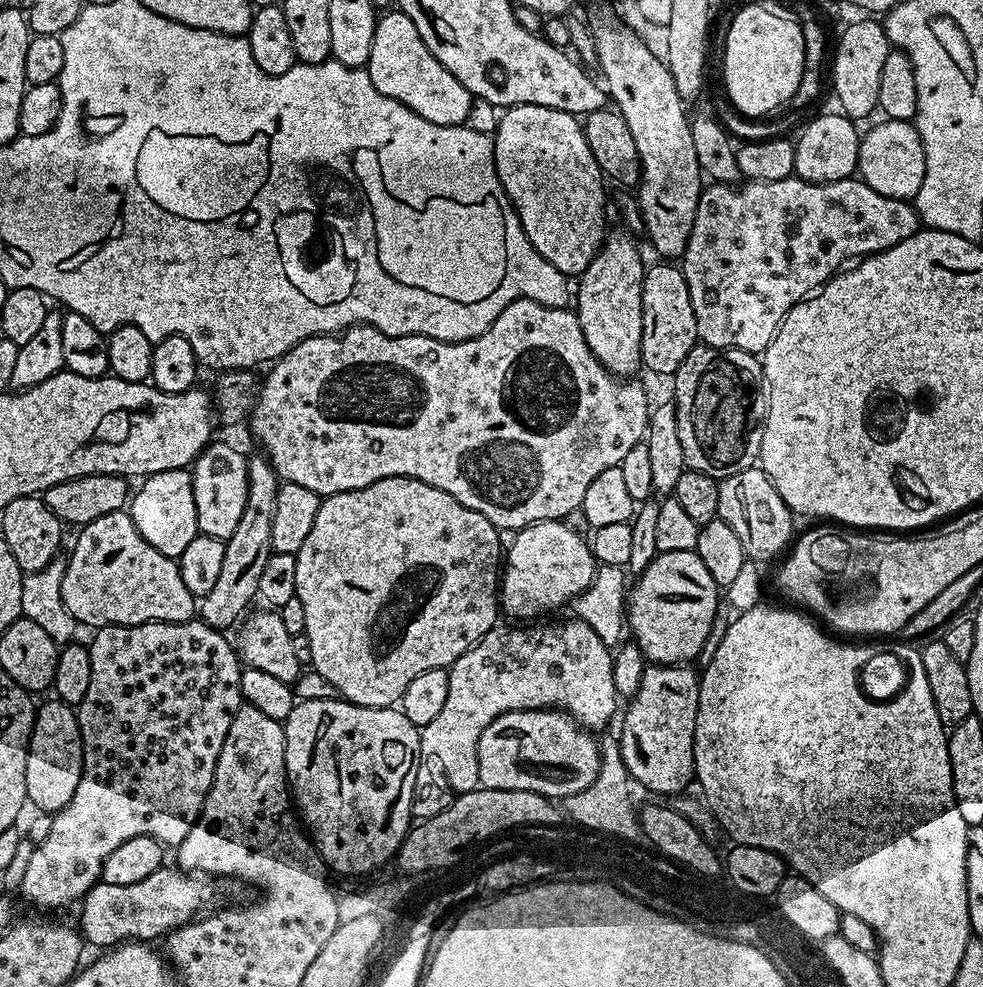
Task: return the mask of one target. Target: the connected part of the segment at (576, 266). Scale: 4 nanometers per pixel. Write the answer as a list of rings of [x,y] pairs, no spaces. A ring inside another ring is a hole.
[[[519,104],[518,106],[507,109],[507,111],[499,117],[499,124],[495,130],[494,139],[496,142],[496,149],[494,150],[496,173],[502,182],[505,194],[508,195],[508,200],[512,204],[513,210],[518,214],[520,225],[526,234],[526,238],[530,238],[534,250],[538,250],[538,254],[542,254],[542,258],[546,258],[546,262],[553,264],[563,276],[569,278],[579,277],[580,273],[586,270],[586,266],[590,266],[590,262],[600,252],[606,235],[606,227],[604,228],[604,184],[606,185],[606,177],[604,173],[600,171],[594,154],[590,154],[590,146],[584,137],[581,121],[573,116],[571,112],[550,110],[550,106]]]

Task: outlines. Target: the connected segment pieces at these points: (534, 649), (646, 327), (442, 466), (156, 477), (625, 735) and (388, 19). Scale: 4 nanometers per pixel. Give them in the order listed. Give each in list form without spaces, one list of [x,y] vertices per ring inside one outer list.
[[[579,618],[571,619],[566,621],[565,624],[540,624],[544,622],[532,622],[527,626],[516,626],[520,628],[511,628],[510,625],[504,624],[504,622],[497,623],[496,627],[491,628],[474,647],[468,648],[466,654],[462,654],[452,663],[451,668],[448,669],[450,691],[446,694],[446,703],[443,704],[442,711],[427,726],[420,729],[420,754],[416,765],[416,781],[414,782],[414,794],[412,795],[412,814],[417,821],[428,820],[431,816],[437,816],[439,812],[446,810],[446,806],[453,804],[458,796],[467,792],[473,792],[478,787],[478,777],[476,775],[476,747],[478,746],[478,738],[482,738],[482,730],[486,730],[486,726],[490,726],[490,722],[494,722],[502,714],[506,714],[507,712],[521,712],[522,710],[530,710],[531,708],[550,708],[567,714],[579,727],[585,730],[604,728],[611,722],[612,715],[616,712],[616,703],[618,703],[616,687],[614,686],[613,653],[610,651],[609,645],[604,644],[602,638],[598,638],[598,634],[594,634],[594,630],[590,630],[590,626],[585,620]]]
[[[656,262],[644,274],[642,286],[642,346],[640,358],[645,369],[671,377],[682,366],[686,354],[698,343],[698,322],[690,302],[690,290],[679,267],[672,262]]]
[[[515,300],[514,302],[510,302],[510,306],[506,306],[506,310],[502,310],[502,314],[498,314],[498,318],[494,318],[494,322],[482,334],[478,334],[474,338],[463,340],[457,344],[446,344],[443,340],[435,340],[434,338],[426,338],[425,336],[387,336],[372,327],[371,324],[354,324],[351,328],[345,328],[344,331],[339,334],[311,336],[305,340],[300,340],[289,352],[285,352],[279,360],[275,361],[267,371],[268,370],[268,377],[263,377],[262,387],[259,389],[259,396],[256,400],[256,404],[252,407],[250,423],[252,422],[253,438],[264,447],[261,448],[263,455],[267,456],[269,462],[272,464],[272,469],[276,471],[276,475],[280,477],[283,483],[306,486],[306,490],[314,490],[323,498],[333,496],[339,492],[349,492],[350,490],[365,488],[374,482],[378,482],[382,478],[405,476],[406,478],[414,478],[418,482],[426,482],[426,486],[434,486],[438,490],[450,494],[450,498],[462,502],[462,506],[466,506],[470,510],[478,510],[478,514],[485,516],[489,522],[501,530],[507,530],[507,528],[519,530],[528,528],[532,524],[537,524],[543,520],[564,520],[568,518],[568,515],[570,515],[575,508],[577,511],[577,509],[583,505],[584,499],[586,498],[586,489],[590,487],[590,482],[594,482],[594,478],[598,478],[598,474],[602,474],[602,470],[619,468],[622,458],[626,458],[626,454],[630,454],[630,450],[634,450],[634,446],[645,439],[648,430],[650,403],[648,404],[648,396],[644,393],[643,386],[635,384],[637,382],[635,379],[613,376],[612,373],[606,371],[602,366],[602,362],[598,362],[598,358],[590,350],[590,346],[586,346],[586,338],[582,334],[580,320],[571,307],[551,308],[550,306],[542,306],[533,300]]]
[[[188,468],[166,470],[147,477],[130,500],[130,515],[138,534],[163,556],[179,558],[198,534],[192,474]]]
[[[649,663],[642,674],[638,690],[627,701],[624,725],[620,728],[618,743],[620,757],[629,777],[644,788],[657,792],[657,797],[672,796],[696,774],[694,762],[694,730],[698,718],[700,676],[692,666],[684,664]]]
[[[388,10],[377,19],[366,67],[378,94],[386,94],[386,98],[402,102],[414,110],[414,114],[426,118],[426,122],[454,126],[464,124],[470,114],[474,101],[472,93],[458,82],[458,78],[454,78],[454,74],[450,74],[450,70],[446,70],[446,66],[442,66],[442,62],[438,62],[438,58],[430,54],[426,42],[422,42],[414,22],[410,22],[405,12]]]

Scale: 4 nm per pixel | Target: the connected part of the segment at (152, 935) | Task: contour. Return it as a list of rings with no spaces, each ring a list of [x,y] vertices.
[[[176,866],[154,870],[154,874],[130,886],[114,886],[103,882],[95,884],[79,901],[78,931],[89,945],[97,944],[100,950],[108,950],[125,942],[159,941],[173,928],[215,909],[221,903],[220,888],[216,884],[219,883],[196,874],[185,874]]]

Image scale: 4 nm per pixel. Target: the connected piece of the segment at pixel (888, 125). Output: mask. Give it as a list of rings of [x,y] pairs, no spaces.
[[[886,118],[861,135],[857,173],[878,194],[899,200],[915,199],[921,189],[925,172],[925,148],[911,121]]]

